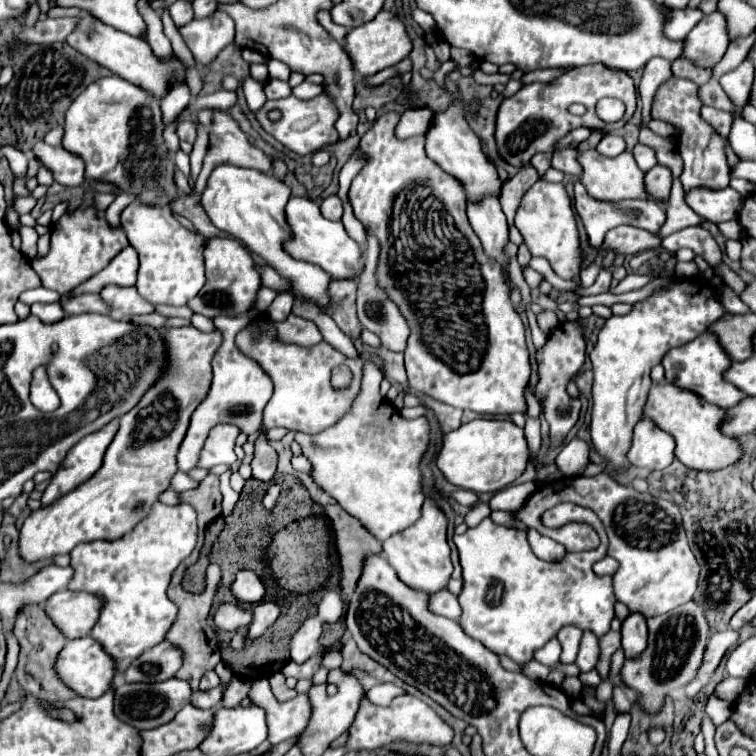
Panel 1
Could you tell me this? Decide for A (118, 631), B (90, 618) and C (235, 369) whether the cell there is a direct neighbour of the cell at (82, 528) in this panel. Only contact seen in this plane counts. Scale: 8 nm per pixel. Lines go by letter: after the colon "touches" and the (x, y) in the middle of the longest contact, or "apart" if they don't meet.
A: touches (119, 537)
B: apart
C: touches (203, 399)

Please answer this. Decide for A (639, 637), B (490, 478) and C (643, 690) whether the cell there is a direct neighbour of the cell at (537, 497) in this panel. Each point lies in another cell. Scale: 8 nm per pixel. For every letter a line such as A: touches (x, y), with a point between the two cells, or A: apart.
A: touches (639, 614)
B: apart
C: touches (670, 610)

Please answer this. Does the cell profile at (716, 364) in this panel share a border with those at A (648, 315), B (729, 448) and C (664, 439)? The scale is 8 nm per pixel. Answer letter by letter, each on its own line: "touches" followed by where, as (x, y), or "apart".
A: touches (684, 344)
B: touches (697, 394)
C: apart

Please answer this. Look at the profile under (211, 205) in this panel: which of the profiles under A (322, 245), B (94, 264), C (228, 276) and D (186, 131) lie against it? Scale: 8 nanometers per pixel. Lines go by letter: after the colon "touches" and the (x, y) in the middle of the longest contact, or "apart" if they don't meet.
A: touches (295, 257)
B: apart
C: touches (242, 243)
D: apart

